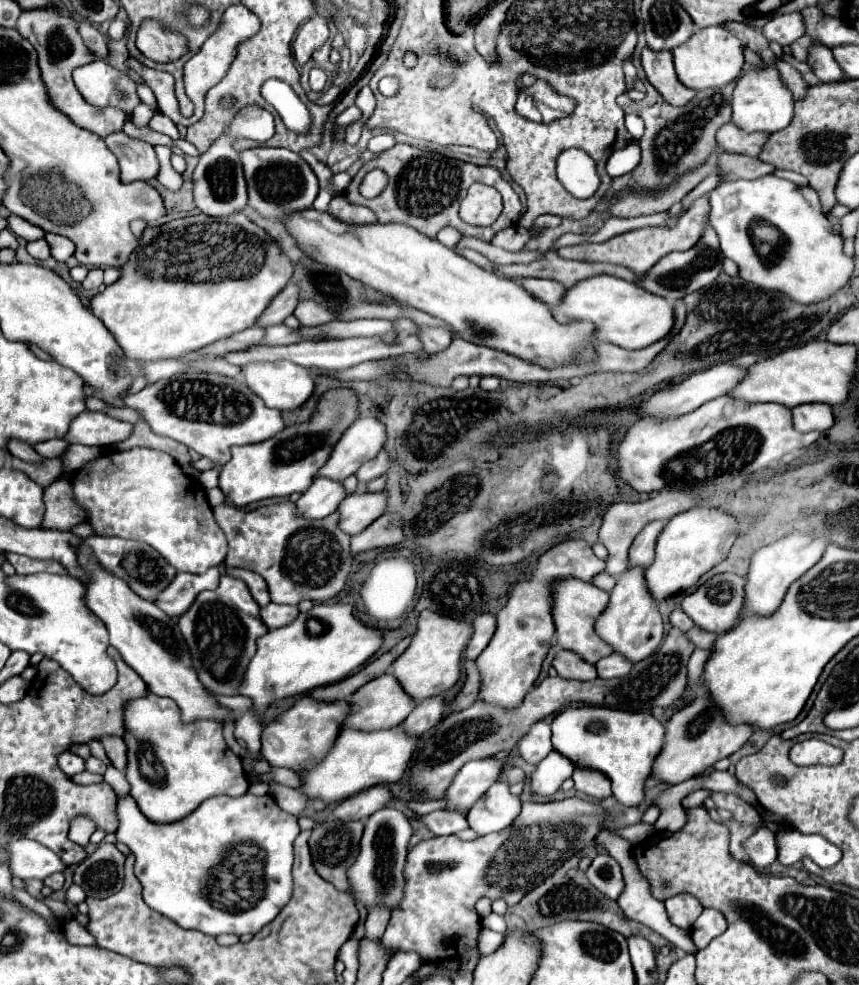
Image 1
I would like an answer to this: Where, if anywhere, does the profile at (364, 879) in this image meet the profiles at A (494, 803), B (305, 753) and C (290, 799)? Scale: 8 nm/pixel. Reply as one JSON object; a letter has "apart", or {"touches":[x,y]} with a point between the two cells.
{"A":"apart","B":"apart","C":"apart"}

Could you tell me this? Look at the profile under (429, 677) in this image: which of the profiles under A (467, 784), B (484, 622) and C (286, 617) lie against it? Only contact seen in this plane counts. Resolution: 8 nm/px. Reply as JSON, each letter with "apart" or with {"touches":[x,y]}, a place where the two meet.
{"A":"apart","B":{"touches":[467,641]},"C":"apart"}

